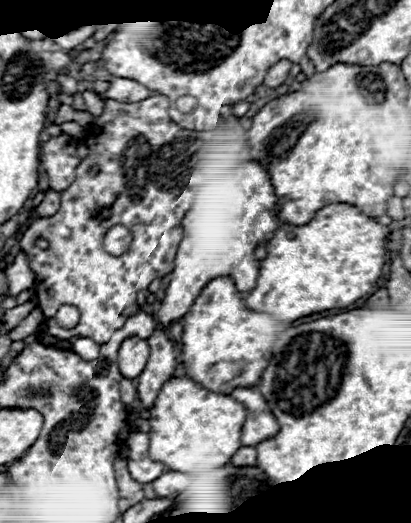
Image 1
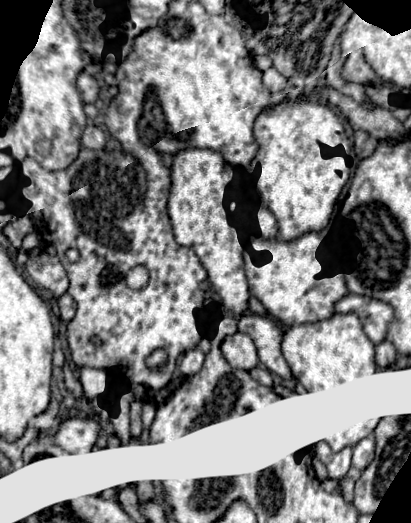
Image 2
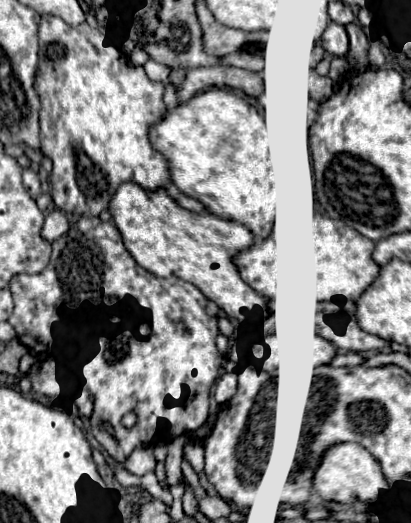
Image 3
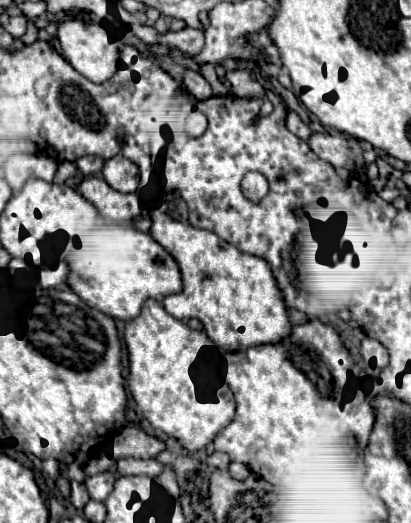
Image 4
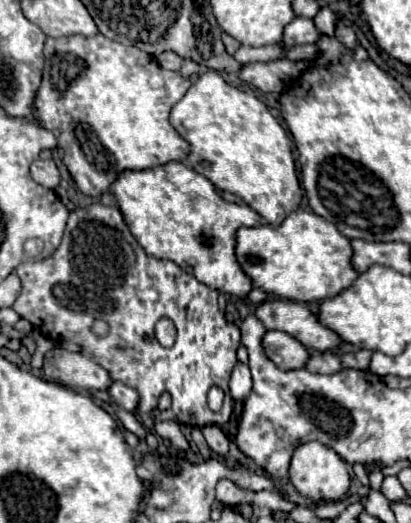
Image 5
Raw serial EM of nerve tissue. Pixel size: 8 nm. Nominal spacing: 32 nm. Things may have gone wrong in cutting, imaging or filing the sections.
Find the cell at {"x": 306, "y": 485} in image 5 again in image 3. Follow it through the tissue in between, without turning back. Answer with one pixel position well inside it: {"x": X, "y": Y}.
{"x": 351, "y": 476}

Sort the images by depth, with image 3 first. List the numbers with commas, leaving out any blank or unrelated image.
3, 2, 1, 4, 5

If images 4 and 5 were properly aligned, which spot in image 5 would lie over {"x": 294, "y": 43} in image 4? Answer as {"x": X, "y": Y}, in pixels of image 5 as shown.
{"x": 122, "y": 480}

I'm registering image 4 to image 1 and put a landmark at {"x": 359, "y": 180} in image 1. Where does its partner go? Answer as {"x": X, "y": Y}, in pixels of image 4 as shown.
{"x": 254, "y": 429}

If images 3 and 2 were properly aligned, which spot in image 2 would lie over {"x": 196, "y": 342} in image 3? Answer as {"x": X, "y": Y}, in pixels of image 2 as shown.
{"x": 179, "y": 309}

